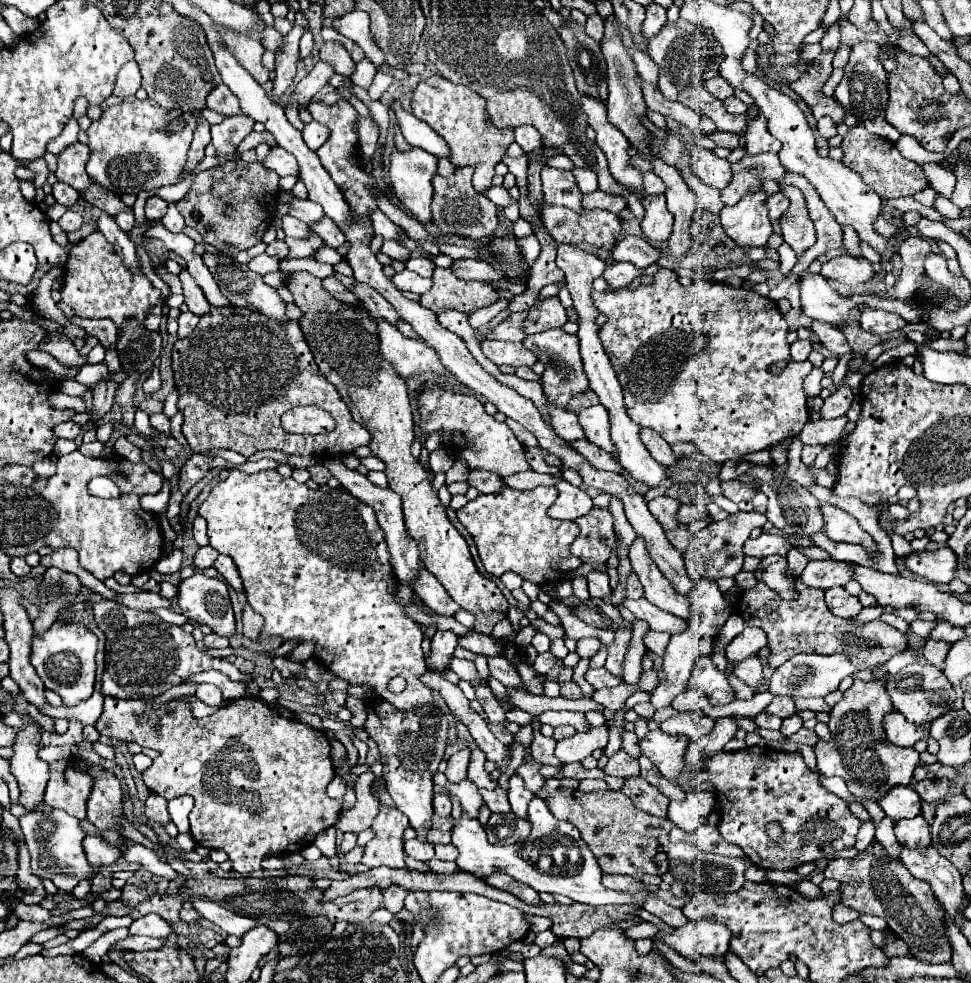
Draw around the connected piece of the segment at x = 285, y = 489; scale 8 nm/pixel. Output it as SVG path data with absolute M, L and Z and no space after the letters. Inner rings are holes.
M231 471L225 481L219 481L211 489L199 515L207 521L211 545L237 563L249 605L265 619L259 641L275 635L285 641L315 639L317 647L313 657L347 683L371 685L379 697L401 711L433 703L431 689L419 681L419 675L427 671L421 651L423 629L393 599L395 579L385 535L369 505L343 489L333 489L333 493L309 489L307 485L281 477L277 471L261 471L255 475ZM393 677L407 681L403 693L391 693L387 689L387 681Z

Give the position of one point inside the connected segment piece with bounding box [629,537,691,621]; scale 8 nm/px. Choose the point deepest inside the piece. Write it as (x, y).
(658, 590)

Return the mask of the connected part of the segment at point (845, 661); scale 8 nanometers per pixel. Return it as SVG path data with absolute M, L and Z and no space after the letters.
M803 653L803 655L795 655L793 659L783 663L773 673L769 689L775 695L785 695L785 697L793 697L793 699L795 697L825 697L827 693L835 691L845 677L849 677L849 675L853 675L857 671L859 671L859 667L855 667L847 655Z

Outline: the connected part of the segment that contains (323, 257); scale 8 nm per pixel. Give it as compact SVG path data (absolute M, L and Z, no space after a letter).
M325 247L325 249L321 249L321 251L317 251L317 253L315 253L315 259L317 259L317 261L321 261L321 263L331 263L331 265L335 265L335 263L339 263L343 257L341 257L335 249Z

